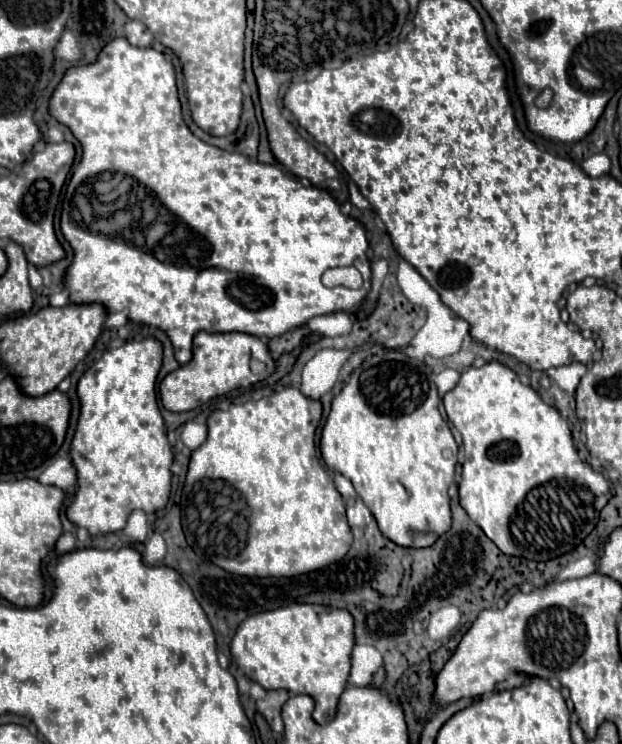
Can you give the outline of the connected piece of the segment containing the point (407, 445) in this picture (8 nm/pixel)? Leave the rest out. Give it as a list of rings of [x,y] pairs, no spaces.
[[[386,351],[366,359],[354,369],[344,389],[334,397],[332,411],[322,429],[320,451],[324,463],[328,469],[352,481],[356,493],[374,515],[382,535],[398,547],[430,547],[452,525],[448,487],[454,483],[458,445],[438,405],[440,397],[430,367],[402,351]]]

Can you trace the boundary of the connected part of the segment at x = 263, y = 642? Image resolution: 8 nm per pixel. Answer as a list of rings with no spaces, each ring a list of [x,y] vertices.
[[[292,603],[274,611],[264,611],[248,617],[240,623],[230,651],[238,667],[246,673],[248,679],[260,683],[264,689],[286,689],[294,695],[310,695],[316,703],[314,721],[324,725],[334,719],[338,711],[338,699],[346,687],[350,675],[350,655],[354,647],[354,617],[346,609],[330,609],[326,605]]]

